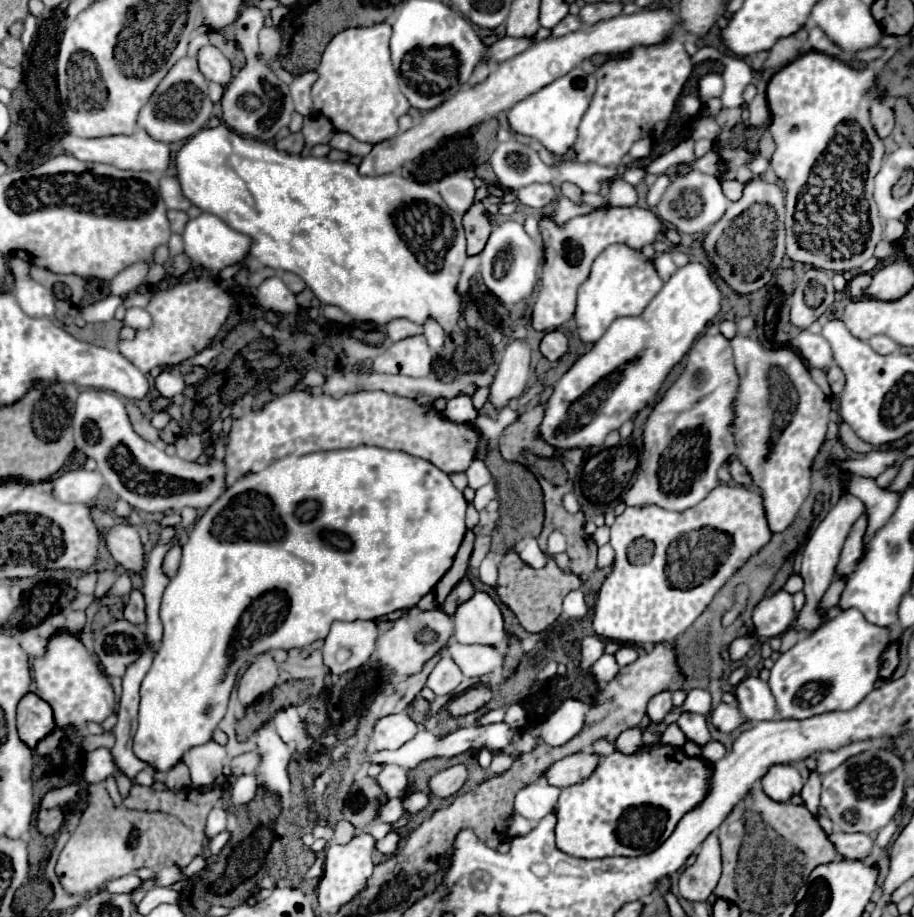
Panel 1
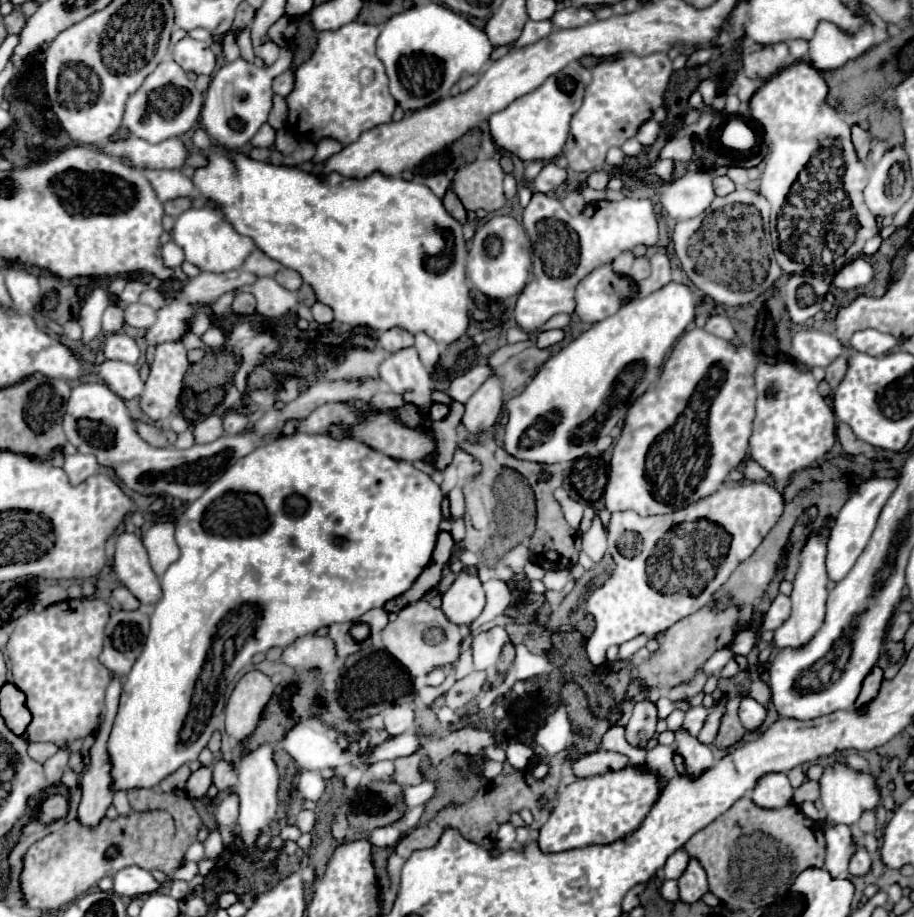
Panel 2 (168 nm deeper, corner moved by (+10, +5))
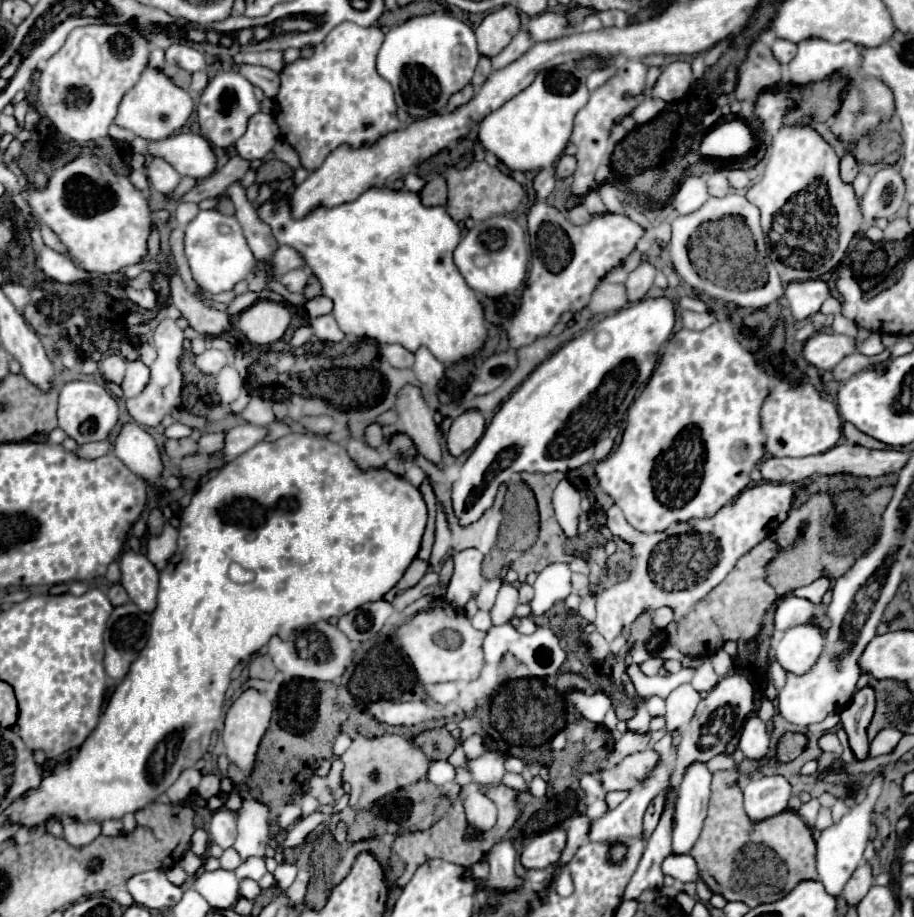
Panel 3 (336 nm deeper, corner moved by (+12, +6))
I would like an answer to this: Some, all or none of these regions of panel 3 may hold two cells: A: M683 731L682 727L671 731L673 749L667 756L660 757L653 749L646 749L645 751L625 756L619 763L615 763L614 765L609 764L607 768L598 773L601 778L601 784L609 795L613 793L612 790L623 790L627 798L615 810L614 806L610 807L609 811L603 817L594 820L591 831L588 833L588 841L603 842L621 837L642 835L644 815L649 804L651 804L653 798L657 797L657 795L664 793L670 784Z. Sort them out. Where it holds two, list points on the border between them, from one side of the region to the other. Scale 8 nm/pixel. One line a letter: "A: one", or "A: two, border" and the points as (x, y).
A: two, border (660, 757), (650, 770), (625, 792)

